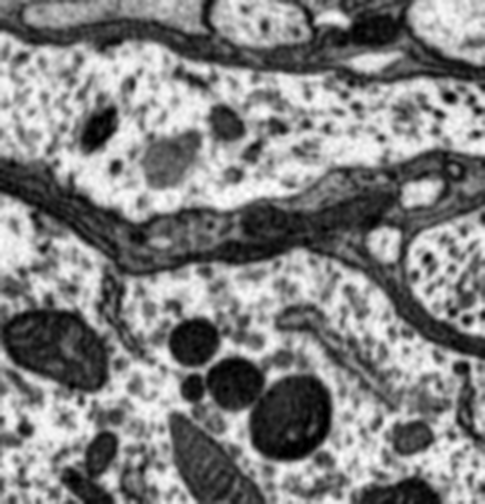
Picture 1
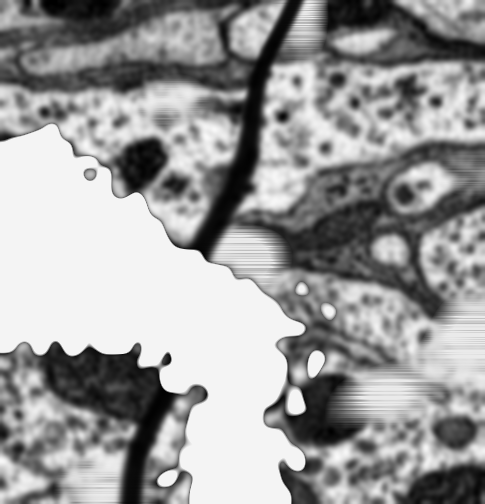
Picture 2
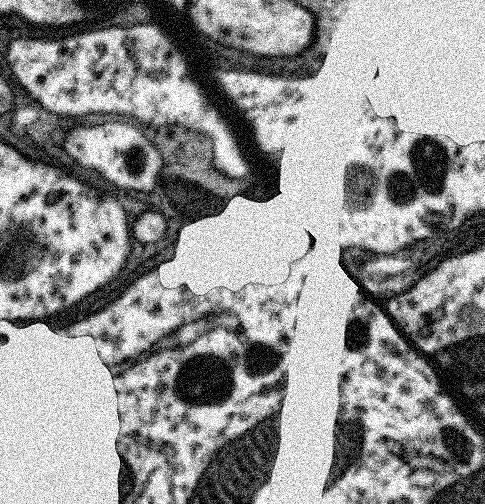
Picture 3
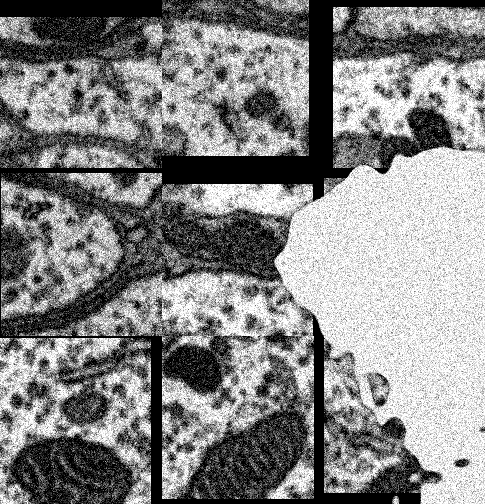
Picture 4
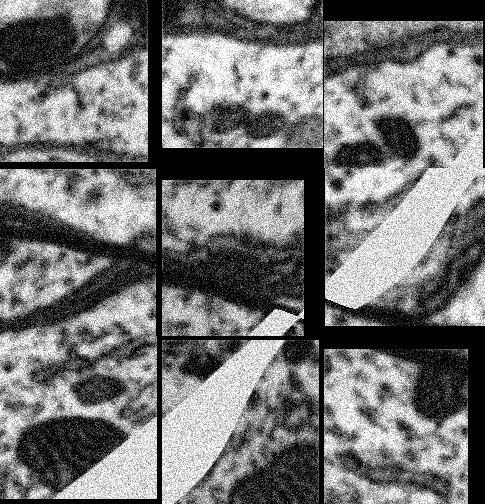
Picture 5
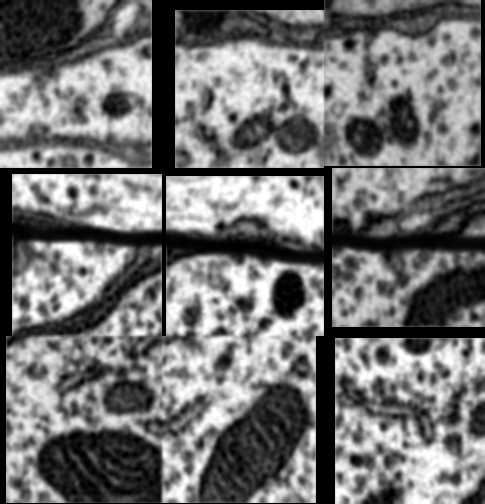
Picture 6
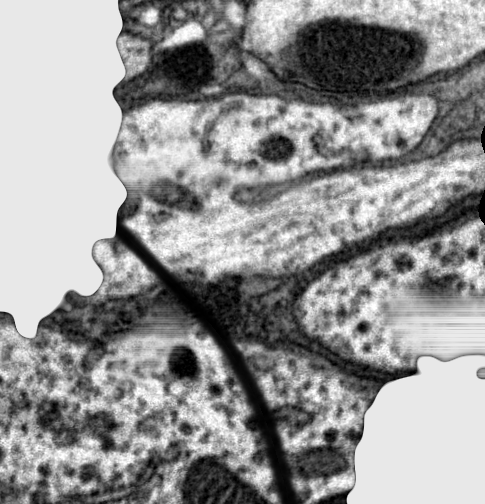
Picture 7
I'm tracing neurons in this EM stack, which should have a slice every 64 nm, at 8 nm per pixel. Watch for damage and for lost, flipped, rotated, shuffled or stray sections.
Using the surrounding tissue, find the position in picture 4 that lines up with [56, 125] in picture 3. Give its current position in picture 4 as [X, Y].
[33, 146]

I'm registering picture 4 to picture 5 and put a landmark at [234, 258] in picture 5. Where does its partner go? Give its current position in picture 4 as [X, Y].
[255, 240]

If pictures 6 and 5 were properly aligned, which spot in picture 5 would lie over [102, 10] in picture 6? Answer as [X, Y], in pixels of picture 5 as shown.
[103, 27]

